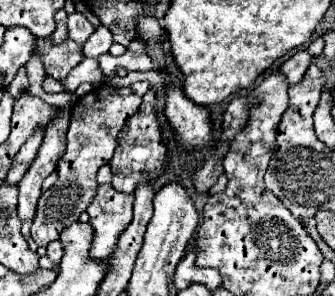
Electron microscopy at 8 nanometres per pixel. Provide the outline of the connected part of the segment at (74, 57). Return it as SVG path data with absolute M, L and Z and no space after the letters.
M38 38L36 50L42 54L46 74L54 76L56 80L64 80L68 76L68 72L84 58L80 48L76 46L76 42L70 38L60 46L54 46L50 42L50 38Z

